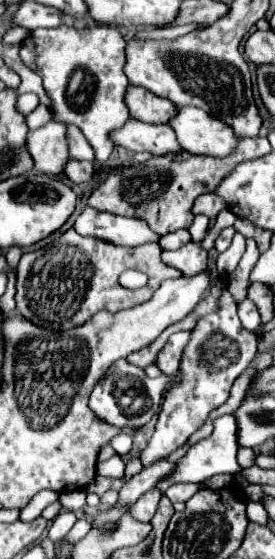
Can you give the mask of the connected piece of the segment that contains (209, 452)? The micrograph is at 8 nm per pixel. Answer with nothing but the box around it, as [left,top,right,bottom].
[158,415,242,491]

